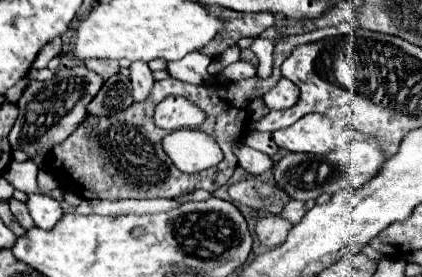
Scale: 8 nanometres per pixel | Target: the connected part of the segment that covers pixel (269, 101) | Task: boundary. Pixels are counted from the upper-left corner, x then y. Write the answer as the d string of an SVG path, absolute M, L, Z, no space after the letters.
M281 78L281 80L263 96L263 102L265 102L267 108L271 108L271 110L289 108L289 106L293 106L297 100L299 100L299 90L297 90L297 86L295 86L291 80L287 80L287 78Z

